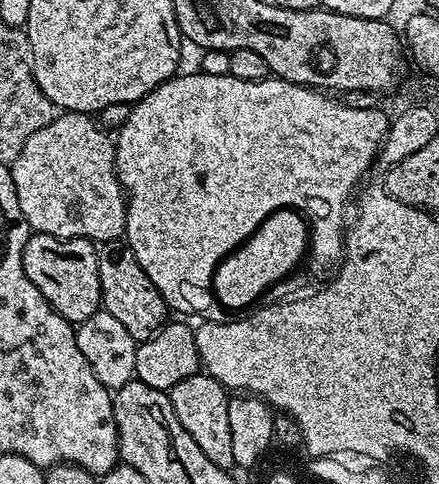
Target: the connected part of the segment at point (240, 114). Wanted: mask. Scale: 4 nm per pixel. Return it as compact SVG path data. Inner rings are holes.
M195 73L196 75L177 74L175 77L168 79L150 93L146 93L137 103L131 104L131 111L125 123L118 128L118 134L115 136L116 145L116 176L119 177L121 185L124 186L124 193L128 201L128 212L126 213L126 225L124 226L123 238L126 240L128 247L134 253L134 257L138 261L138 265L142 265L142 269L146 269L146 277L150 277L150 281L154 281L154 285L158 289L158 293L164 298L165 303L173 312L181 311L184 315L193 315L199 317L202 312L208 311L208 307L212 307L212 298L208 296L208 271L212 271L212 263L216 263L216 255L224 255L224 251L228 251L228 247L232 247L232 243L236 243L236 239L240 239L240 235L244 235L244 231L252 231L252 223L260 223L260 219L264 219L264 215L268 215L268 211L272 211L272 207L280 207L280 203L300 203L300 207L308 207L308 211L316 211L328 215L328 211L336 211L336 207L349 206L348 198L353 198L352 190L361 186L364 174L368 171L368 166L377 162L377 156L389 132L390 119L384 116L376 107L351 107L348 103L339 103L339 98L333 97L331 94L325 93L323 90L314 87L303 87L297 83L291 83L285 79L277 79L269 77L262 81L238 81L238 77L233 75L223 75L222 77L214 77L213 75L205 75L203 73Z

